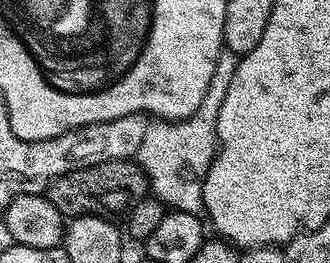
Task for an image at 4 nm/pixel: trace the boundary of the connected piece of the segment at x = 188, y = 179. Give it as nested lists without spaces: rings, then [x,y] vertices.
[[[230,52],[220,54],[217,68],[213,72],[213,80],[197,112],[193,112],[193,116],[188,118],[152,121],[145,132],[145,140],[141,140],[137,161],[139,167],[147,174],[150,193],[171,210],[180,210],[186,214],[204,213],[203,178],[209,172],[211,161],[215,158],[215,125],[221,100],[225,100],[225,92],[233,80],[236,61],[236,55]]]

